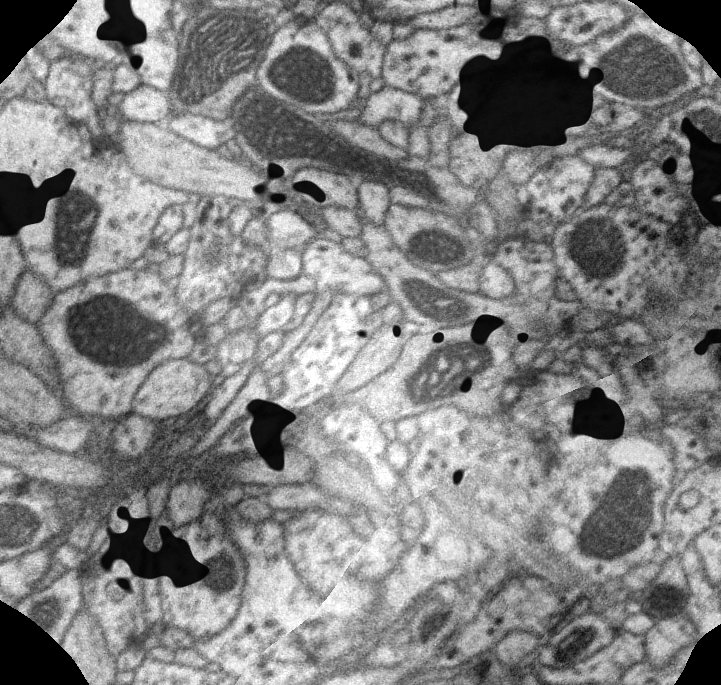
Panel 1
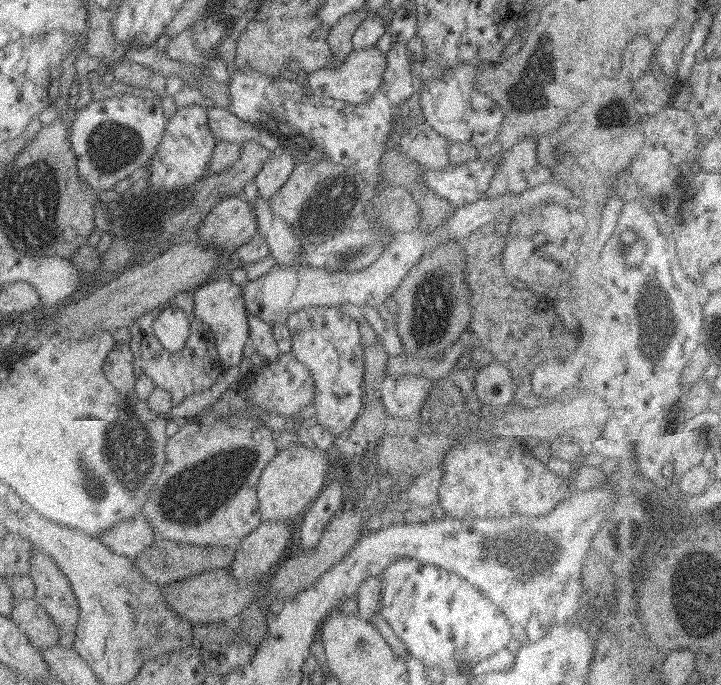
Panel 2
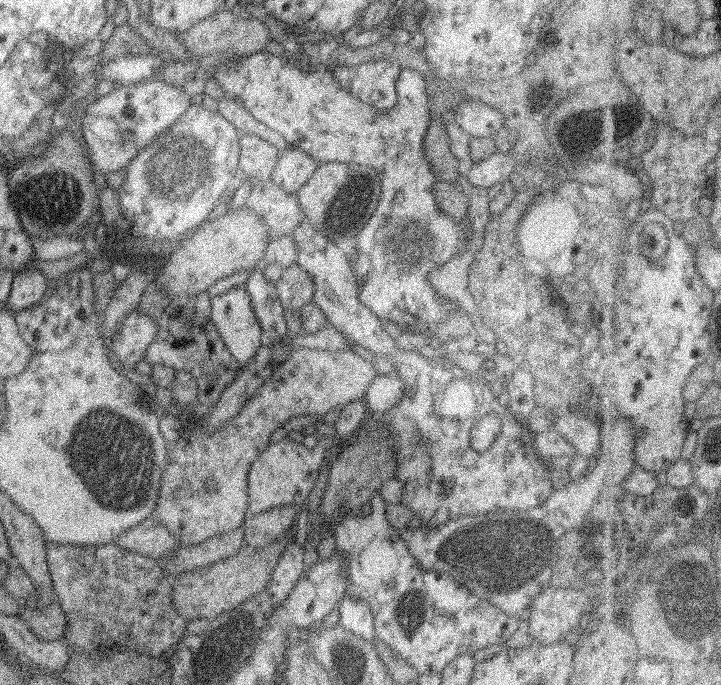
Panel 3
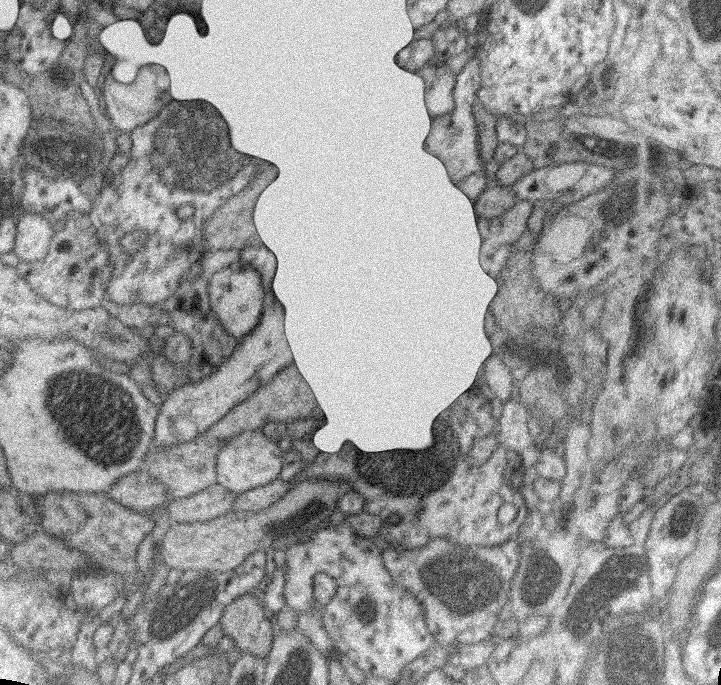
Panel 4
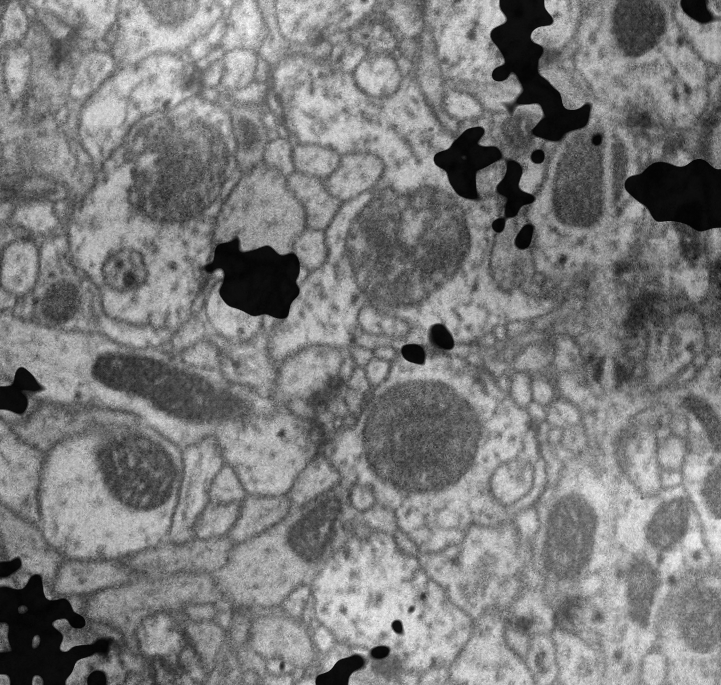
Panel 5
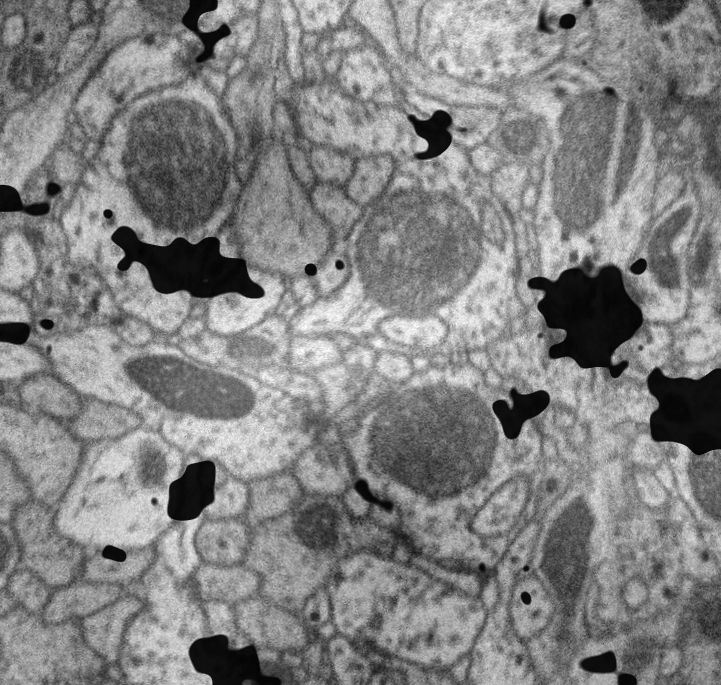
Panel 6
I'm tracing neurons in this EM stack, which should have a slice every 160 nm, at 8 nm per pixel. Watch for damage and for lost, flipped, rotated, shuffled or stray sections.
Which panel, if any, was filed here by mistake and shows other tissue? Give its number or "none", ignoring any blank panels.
none

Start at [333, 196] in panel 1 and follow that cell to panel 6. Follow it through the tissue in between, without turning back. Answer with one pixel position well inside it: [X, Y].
[343, 214]

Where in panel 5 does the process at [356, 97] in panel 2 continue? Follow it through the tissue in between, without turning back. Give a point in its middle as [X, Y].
[378, 75]

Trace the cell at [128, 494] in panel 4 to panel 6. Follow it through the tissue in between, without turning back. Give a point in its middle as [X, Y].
[230, 499]

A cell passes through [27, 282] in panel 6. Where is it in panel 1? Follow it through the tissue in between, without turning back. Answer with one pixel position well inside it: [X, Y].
[145, 104]

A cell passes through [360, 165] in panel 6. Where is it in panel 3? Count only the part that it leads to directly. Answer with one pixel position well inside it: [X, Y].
[340, 199]

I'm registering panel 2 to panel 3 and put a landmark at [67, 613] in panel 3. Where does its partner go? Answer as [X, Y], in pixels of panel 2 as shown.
[84, 612]

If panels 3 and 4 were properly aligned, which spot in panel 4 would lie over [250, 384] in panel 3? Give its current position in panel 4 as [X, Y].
[237, 378]

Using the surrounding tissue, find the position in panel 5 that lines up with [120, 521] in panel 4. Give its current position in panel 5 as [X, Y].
[158, 569]

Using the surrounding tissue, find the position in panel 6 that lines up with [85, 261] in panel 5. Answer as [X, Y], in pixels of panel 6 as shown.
[89, 264]

